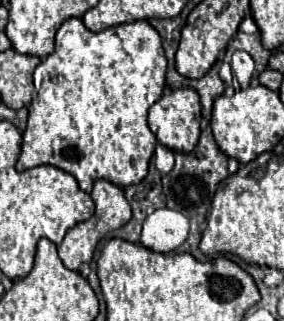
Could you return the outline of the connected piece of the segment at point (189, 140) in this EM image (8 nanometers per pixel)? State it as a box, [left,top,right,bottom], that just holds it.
[148,89,200,153]

